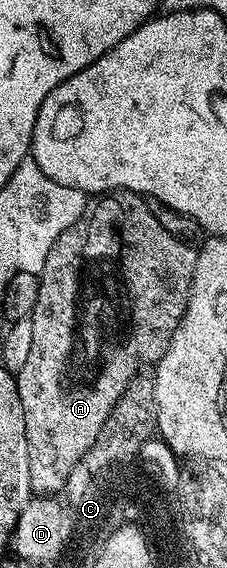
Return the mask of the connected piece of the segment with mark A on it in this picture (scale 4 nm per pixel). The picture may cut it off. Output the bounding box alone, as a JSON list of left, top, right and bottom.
[16,191,198,497]

